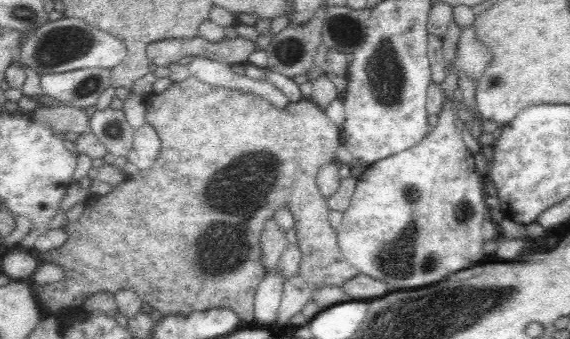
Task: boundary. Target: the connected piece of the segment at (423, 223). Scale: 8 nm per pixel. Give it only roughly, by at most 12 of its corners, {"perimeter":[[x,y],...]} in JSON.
{"perimeter":[[455,125],[368,165],[336,238],[389,292],[484,257],[480,160]]}

